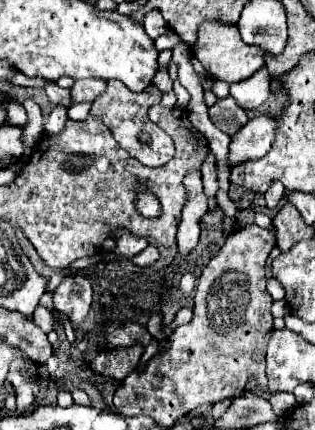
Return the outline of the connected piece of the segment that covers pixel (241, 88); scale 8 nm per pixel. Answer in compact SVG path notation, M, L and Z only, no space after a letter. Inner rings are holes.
M262 66L252 78L246 78L244 82L230 86L230 96L242 106L244 110L254 110L260 104L264 104L270 98L276 98L278 94L272 90L272 78L268 74L268 68Z

